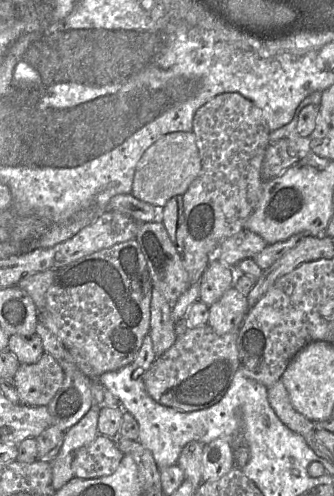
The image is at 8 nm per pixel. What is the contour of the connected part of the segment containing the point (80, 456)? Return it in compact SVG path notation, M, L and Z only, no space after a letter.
M98 435L97 438L75 453L72 469L74 476L80 479L94 479L113 474L120 465L124 454L118 449L115 440L106 436Z

